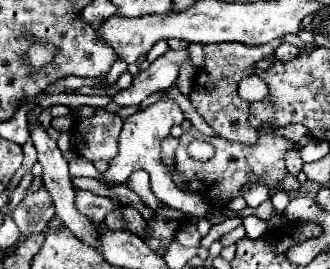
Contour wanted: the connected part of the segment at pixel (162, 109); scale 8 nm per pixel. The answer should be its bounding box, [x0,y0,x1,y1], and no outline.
[99,97,209,217]

